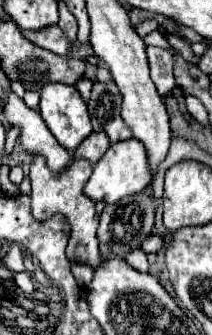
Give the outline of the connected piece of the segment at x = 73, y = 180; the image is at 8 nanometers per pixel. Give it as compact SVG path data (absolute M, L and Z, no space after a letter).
M35 158L33 164L31 164L31 174L29 174L29 180L31 180L31 214L37 222L43 222L55 214L61 214L67 218L67 222L71 224L71 238L69 238L69 260L75 262L75 258L71 256L71 250L75 244L85 244L87 246L87 258L85 258L85 264L91 266L93 270L99 268L99 262L101 262L101 256L99 256L99 250L97 250L97 224L99 224L99 216L95 212L95 204L83 194L83 186L85 182L89 180L91 176L91 170L93 166L89 166L85 160L73 160L71 168L67 168L61 176L55 176L43 158Z

